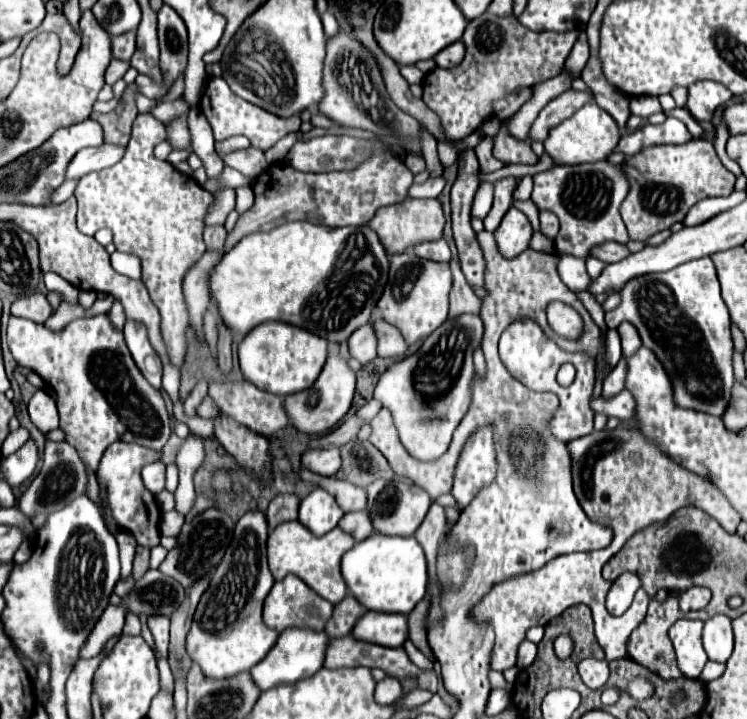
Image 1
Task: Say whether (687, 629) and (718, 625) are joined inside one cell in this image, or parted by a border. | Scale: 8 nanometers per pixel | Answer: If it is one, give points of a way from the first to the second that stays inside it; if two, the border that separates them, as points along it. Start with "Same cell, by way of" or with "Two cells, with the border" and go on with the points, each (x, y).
Two cells, with the border (705, 622), (705, 626), (703, 626), (702, 640), (703, 648), (705, 648), (708, 660)

